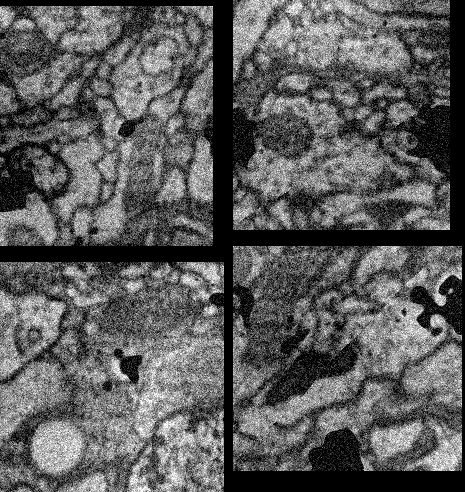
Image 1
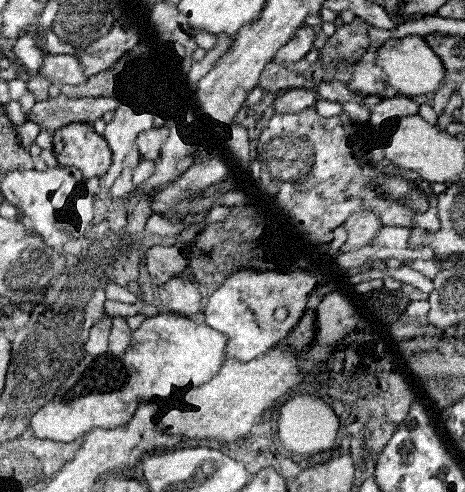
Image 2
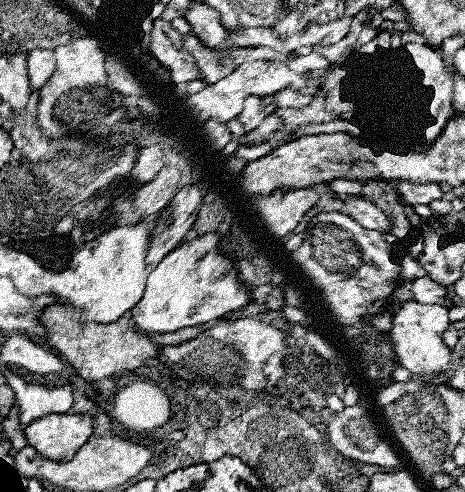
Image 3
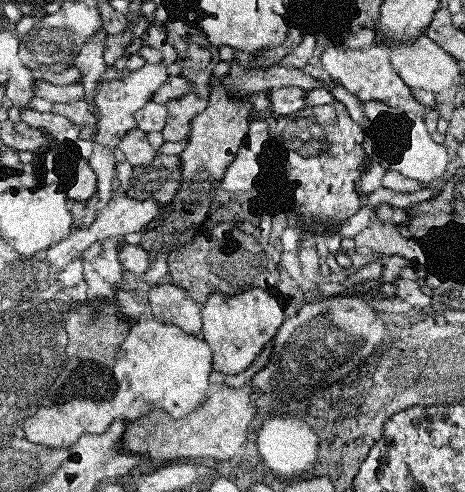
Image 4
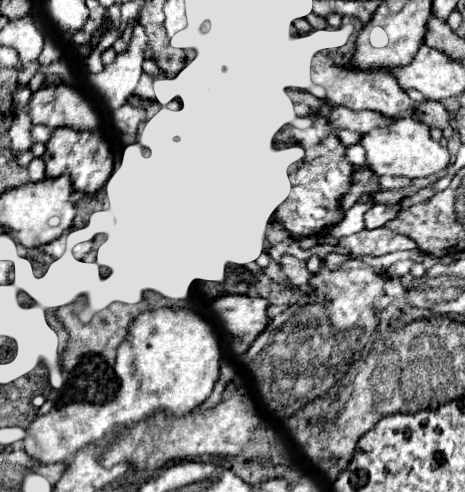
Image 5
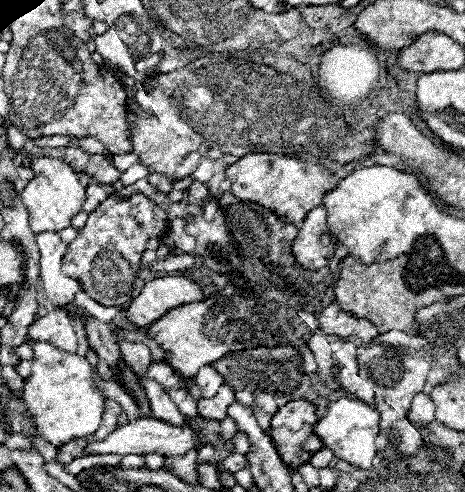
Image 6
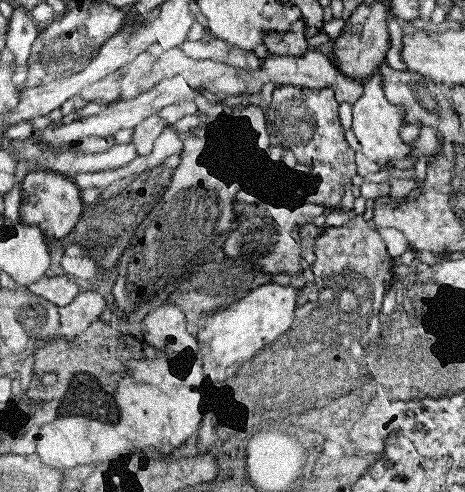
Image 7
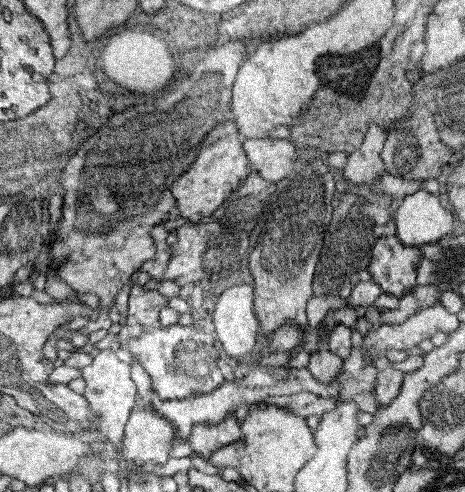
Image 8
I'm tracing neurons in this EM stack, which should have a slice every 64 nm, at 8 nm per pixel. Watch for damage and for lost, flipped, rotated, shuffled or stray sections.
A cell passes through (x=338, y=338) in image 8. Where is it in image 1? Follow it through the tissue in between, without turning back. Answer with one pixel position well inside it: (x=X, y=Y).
(x=108, y=165)

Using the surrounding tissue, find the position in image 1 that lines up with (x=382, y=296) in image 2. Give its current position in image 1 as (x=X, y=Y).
(x=173, y=296)

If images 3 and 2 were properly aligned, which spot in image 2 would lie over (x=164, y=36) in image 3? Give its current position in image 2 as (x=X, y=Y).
(x=56, y=106)

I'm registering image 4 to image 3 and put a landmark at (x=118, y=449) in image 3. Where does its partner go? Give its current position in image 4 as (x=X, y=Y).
(x=305, y=491)

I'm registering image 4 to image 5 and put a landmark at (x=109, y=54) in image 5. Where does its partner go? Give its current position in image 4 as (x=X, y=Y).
(x=132, y=61)

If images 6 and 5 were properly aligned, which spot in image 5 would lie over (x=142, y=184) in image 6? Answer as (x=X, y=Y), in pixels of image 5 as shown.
(x=338, y=224)

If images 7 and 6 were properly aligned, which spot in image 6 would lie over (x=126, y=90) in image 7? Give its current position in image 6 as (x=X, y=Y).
(x=192, y=453)

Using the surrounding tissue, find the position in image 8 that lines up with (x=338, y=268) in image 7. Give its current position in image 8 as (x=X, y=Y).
(x=120, y=234)

